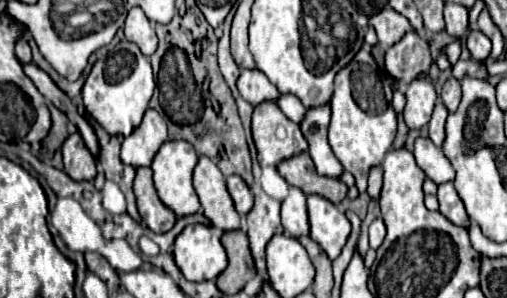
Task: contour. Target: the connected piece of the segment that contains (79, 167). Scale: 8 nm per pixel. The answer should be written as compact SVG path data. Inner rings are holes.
M74 133L64 141L62 155L64 155L64 171L74 181L82 179L92 181L96 177L96 159L92 157L92 153L88 153L88 147L84 145L80 133Z

